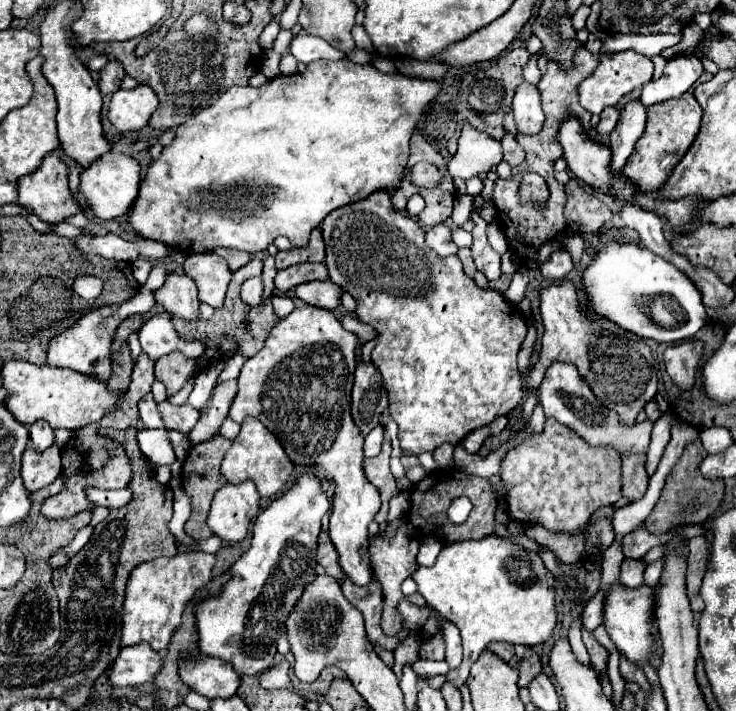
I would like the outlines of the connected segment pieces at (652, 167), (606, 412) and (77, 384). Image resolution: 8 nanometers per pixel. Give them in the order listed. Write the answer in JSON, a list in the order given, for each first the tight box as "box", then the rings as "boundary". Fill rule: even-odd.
[{"box":[623,90,701,190],"boundary":[[[687,90],[683,96],[675,100],[665,100],[663,104],[655,104],[647,108],[647,128],[643,136],[637,140],[633,154],[629,156],[623,174],[637,184],[639,190],[659,190],[675,164],[689,150],[695,140],[701,124],[701,106],[697,104],[693,90]]]},{"box":[539,362,653,454],"boundary":[[[551,362],[551,366],[545,372],[545,378],[539,388],[539,404],[545,410],[545,416],[555,418],[557,422],[573,428],[583,440],[587,440],[591,446],[607,446],[611,444],[619,454],[623,452],[647,452],[649,436],[653,424],[649,420],[633,426],[623,426],[617,418],[617,414],[609,408],[605,408],[595,394],[591,392],[589,384],[579,376],[577,368],[567,362]]]},{"box":[1,360,121,430],"boundary":[[[9,360],[1,366],[1,376],[3,388],[9,394],[5,398],[7,410],[27,428],[37,420],[47,420],[53,430],[79,430],[89,426],[91,422],[101,420],[105,412],[109,414],[111,410],[115,410],[115,404],[121,398],[121,394],[109,392],[107,384],[99,382],[97,378],[49,364],[37,366],[27,360]]]}]

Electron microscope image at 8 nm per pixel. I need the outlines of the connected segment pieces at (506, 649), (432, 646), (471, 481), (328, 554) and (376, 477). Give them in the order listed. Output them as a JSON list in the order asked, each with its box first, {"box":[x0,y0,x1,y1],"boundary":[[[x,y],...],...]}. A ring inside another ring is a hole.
[{"box":[487,644,513,662],"boundary":[[[489,644],[487,650],[493,652],[493,654],[497,654],[505,662],[509,662],[511,656],[513,656],[513,646],[511,644]]]},{"box":[421,634,445,660],"boundary":[[[437,634],[431,640],[427,640],[421,646],[421,658],[429,658],[429,660],[445,660],[445,642],[443,638]]]},{"box":[409,468,497,542],"boundary":[[[445,468],[445,470],[435,470],[421,482],[417,482],[411,490],[411,512],[409,520],[415,528],[423,532],[431,532],[439,538],[447,538],[447,542],[457,542],[457,540],[481,540],[493,534],[493,512],[497,508],[497,496],[493,492],[493,486],[487,478],[467,474],[457,468]],[[457,496],[469,496],[473,502],[473,510],[469,514],[469,520],[459,526],[447,526],[447,506],[453,498]]]},{"box":[317,516,343,578],"boundary":[[[329,516],[323,518],[323,532],[319,534],[319,546],[317,546],[317,562],[325,568],[325,572],[333,578],[341,578],[343,576],[343,570],[339,566],[339,554],[327,534],[327,526],[329,526]]]},{"box":[363,442,399,526],"boundary":[[[385,442],[379,456],[375,456],[373,460],[365,460],[365,462],[363,462],[367,480],[371,480],[371,484],[375,484],[375,486],[379,488],[379,492],[381,492],[381,510],[379,510],[379,514],[375,516],[375,522],[377,522],[379,526],[385,526],[385,524],[387,524],[389,500],[399,494],[397,480],[395,480],[395,476],[393,476],[391,470],[389,470],[389,456],[391,456],[391,444]]]}]

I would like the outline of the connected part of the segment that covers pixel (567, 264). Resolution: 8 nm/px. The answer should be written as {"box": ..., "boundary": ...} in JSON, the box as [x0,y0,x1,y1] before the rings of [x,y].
{"box":[541,250,573,280],"boundary":[[[555,250],[549,260],[541,266],[541,274],[547,278],[547,280],[563,280],[573,268],[573,262],[571,262],[571,256],[567,250]]]}

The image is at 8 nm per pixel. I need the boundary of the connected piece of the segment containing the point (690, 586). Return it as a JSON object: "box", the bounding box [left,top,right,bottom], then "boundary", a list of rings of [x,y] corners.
{"box":[687,538,707,612],"boundary":[[[691,538],[689,540],[689,556],[687,556],[687,594],[691,600],[693,612],[701,612],[705,608],[699,588],[707,568],[707,540],[705,538]]]}

